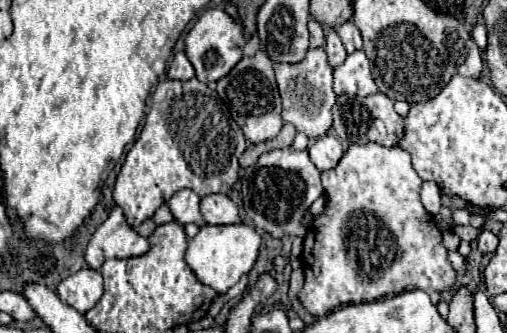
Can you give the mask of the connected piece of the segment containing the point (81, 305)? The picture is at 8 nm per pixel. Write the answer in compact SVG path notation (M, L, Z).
M85 267L61 281L57 293L59 299L71 305L73 309L77 309L79 313L87 313L97 305L103 295L103 277L99 271Z

